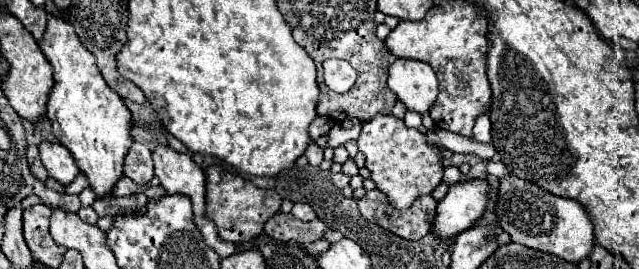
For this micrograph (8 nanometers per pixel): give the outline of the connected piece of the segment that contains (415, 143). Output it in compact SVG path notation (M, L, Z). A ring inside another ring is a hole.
M378 114L370 122L362 126L360 138L356 140L360 152L366 156L366 168L370 170L370 178L376 188L388 196L388 202L406 210L420 196L432 194L432 190L442 182L444 174L444 158L436 148L432 148L424 134L418 130L406 128L404 120L396 120L394 116Z

